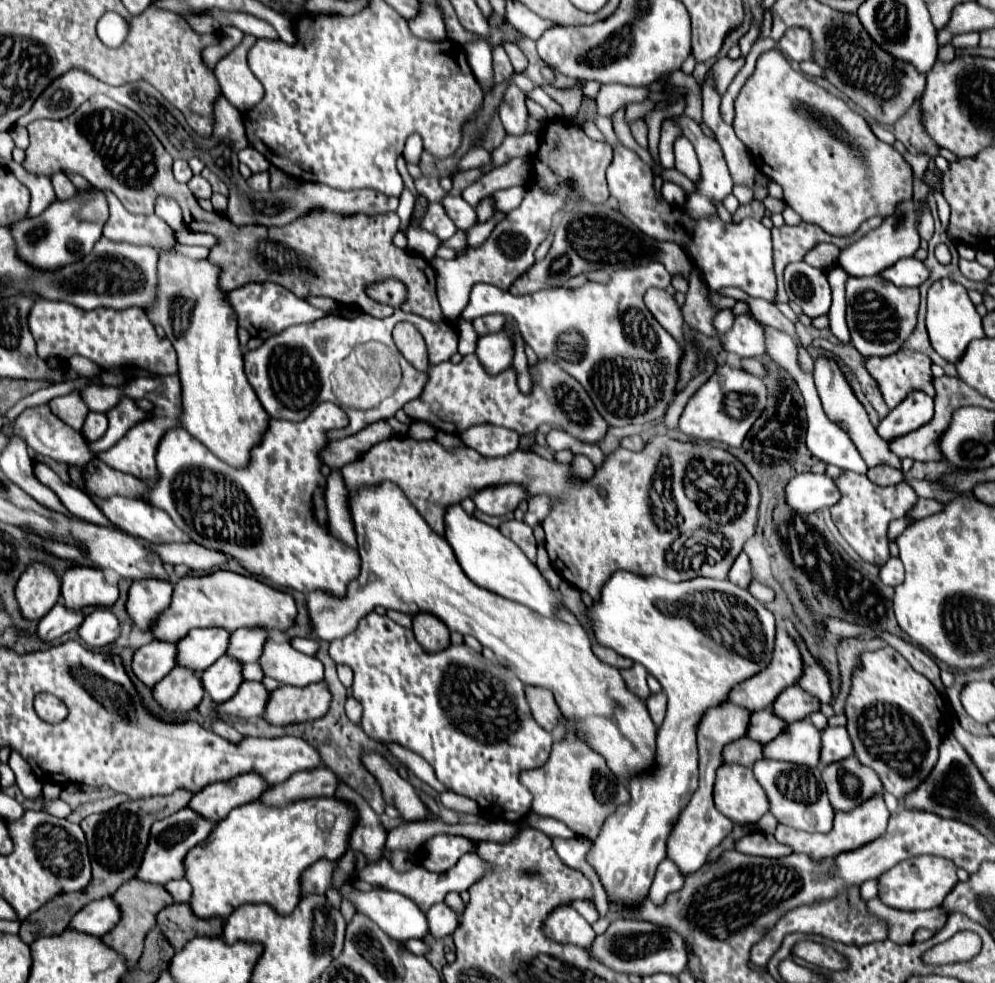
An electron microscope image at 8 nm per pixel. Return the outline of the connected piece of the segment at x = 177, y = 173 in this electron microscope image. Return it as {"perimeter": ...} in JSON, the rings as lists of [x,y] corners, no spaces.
{"perimeter":[[[186,159],[174,161],[174,177],[176,177],[176,181],[180,181],[180,183],[188,183],[188,181],[190,181],[192,171],[190,171]]]}

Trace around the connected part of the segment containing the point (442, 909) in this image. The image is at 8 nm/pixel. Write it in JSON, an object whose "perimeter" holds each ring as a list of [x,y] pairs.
{"perimeter":[[[438,903],[434,905],[428,913],[428,927],[430,927],[430,935],[434,939],[444,939],[448,935],[454,933],[454,929],[458,927],[458,917],[456,913],[446,905],[446,903]]]}

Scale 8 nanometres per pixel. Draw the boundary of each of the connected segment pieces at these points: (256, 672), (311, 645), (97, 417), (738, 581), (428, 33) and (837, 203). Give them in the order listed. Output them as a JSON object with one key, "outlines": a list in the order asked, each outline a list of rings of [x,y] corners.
{"outlines":[[[[250,663],[250,665],[242,665],[242,679],[244,681],[260,681],[264,677],[262,669],[258,663]]],[[[294,637],[290,643],[294,643],[294,649],[306,653],[306,655],[314,655],[318,649],[318,643],[314,643],[312,639],[302,639],[302,637]]],[[[90,411],[88,417],[86,417],[86,423],[84,423],[84,437],[88,441],[96,441],[100,439],[108,429],[108,417],[104,413],[94,413]]],[[[740,553],[728,573],[728,579],[734,581],[734,585],[748,589],[748,585],[752,583],[752,569],[750,569],[750,561],[746,557],[746,553]]],[[[422,1],[422,13],[418,13],[418,17],[412,17],[408,21],[408,27],[418,39],[442,41],[446,37],[442,11],[436,5],[430,5],[424,1]]],[[[766,51],[760,55],[758,63],[756,63],[756,71],[746,79],[740,95],[736,97],[736,117],[734,117],[734,131],[738,135],[738,139],[748,147],[756,167],[760,173],[764,173],[768,179],[776,181],[782,189],[784,189],[784,201],[786,205],[790,205],[796,213],[802,215],[802,219],[806,223],[814,223],[814,225],[820,225],[826,233],[830,235],[852,235],[866,219],[870,217],[886,217],[894,211],[894,207],[904,201],[904,199],[910,199],[912,197],[912,167],[906,163],[906,159],[892,147],[892,145],[886,145],[882,143],[870,129],[870,125],[866,123],[866,119],[862,115],[858,115],[856,111],[852,111],[842,99],[838,99],[836,95],[832,95],[830,91],[818,87],[816,83],[808,81],[800,71],[796,71],[790,61],[780,53],[780,51]]]]}

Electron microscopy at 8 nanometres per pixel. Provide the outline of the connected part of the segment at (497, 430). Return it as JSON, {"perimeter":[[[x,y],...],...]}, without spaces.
{"perimeter":[[[478,425],[478,427],[470,427],[468,433],[464,431],[460,435],[460,439],[464,439],[464,443],[468,447],[476,449],[478,453],[482,453],[486,457],[502,457],[502,455],[516,451],[520,435],[514,433],[512,429],[504,429],[504,427]]]}

